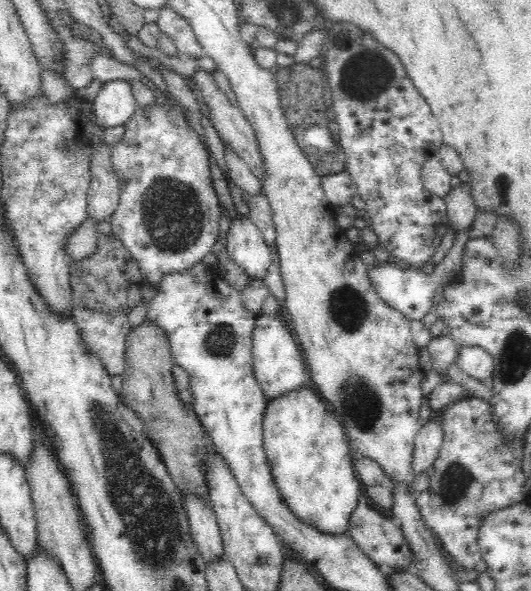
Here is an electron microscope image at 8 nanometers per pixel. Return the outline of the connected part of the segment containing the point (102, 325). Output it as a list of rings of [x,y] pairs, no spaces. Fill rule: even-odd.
[[[74,306],[71,318],[79,328],[87,349],[102,361],[108,373],[111,376],[122,374],[125,369],[125,339],[131,331],[127,313],[116,313],[116,311],[115,313],[101,313]]]

